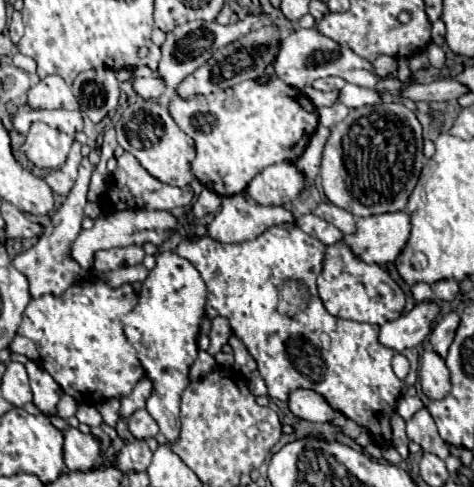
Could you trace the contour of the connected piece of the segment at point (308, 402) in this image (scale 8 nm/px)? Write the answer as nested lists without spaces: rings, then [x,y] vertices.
[[[297,389],[289,395],[289,409],[307,421],[333,421],[341,417],[337,409],[333,409],[319,393],[311,389]]]

